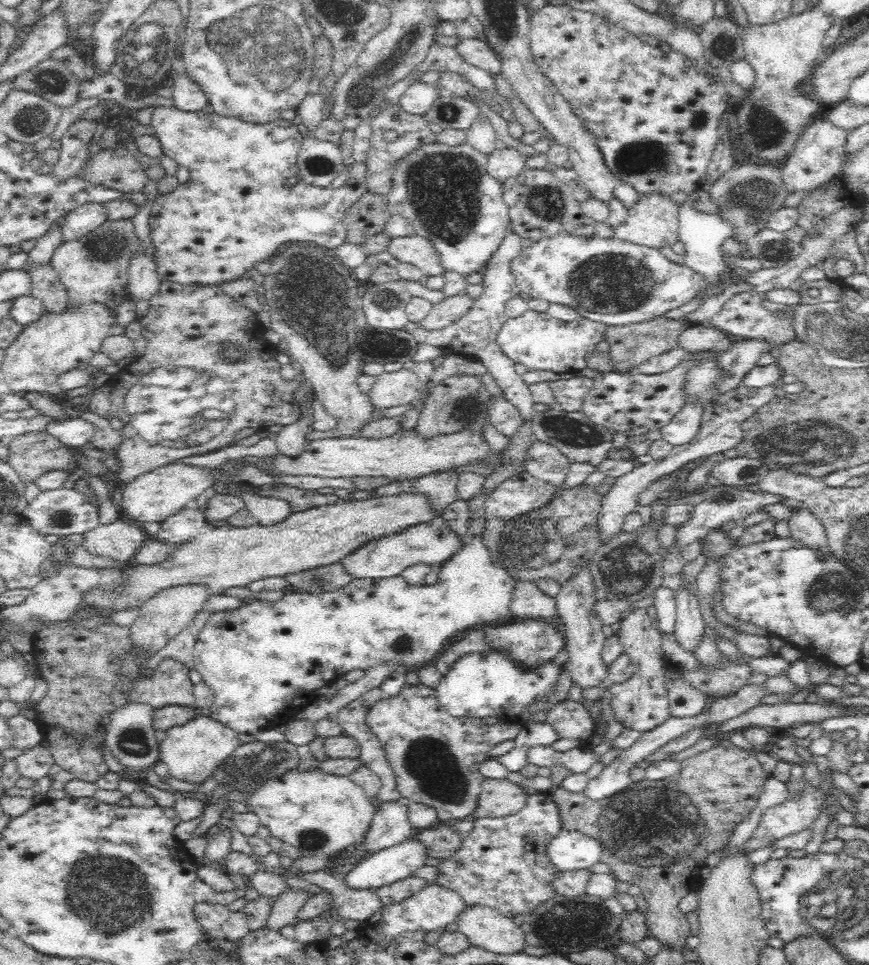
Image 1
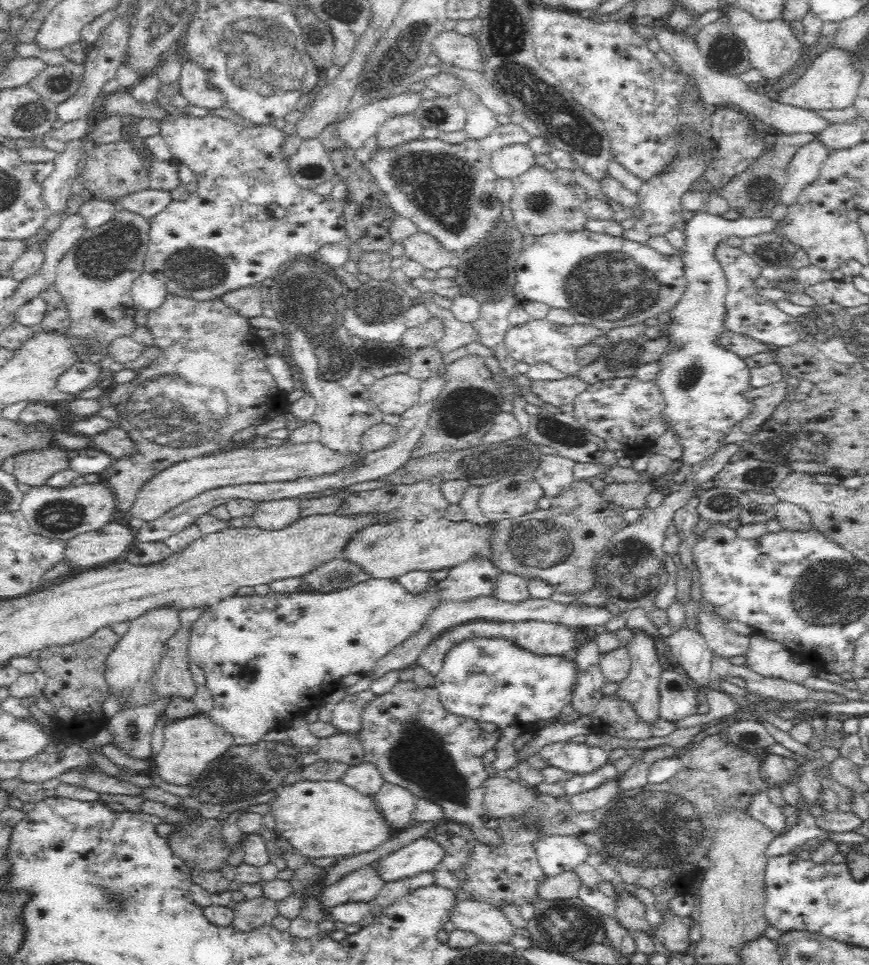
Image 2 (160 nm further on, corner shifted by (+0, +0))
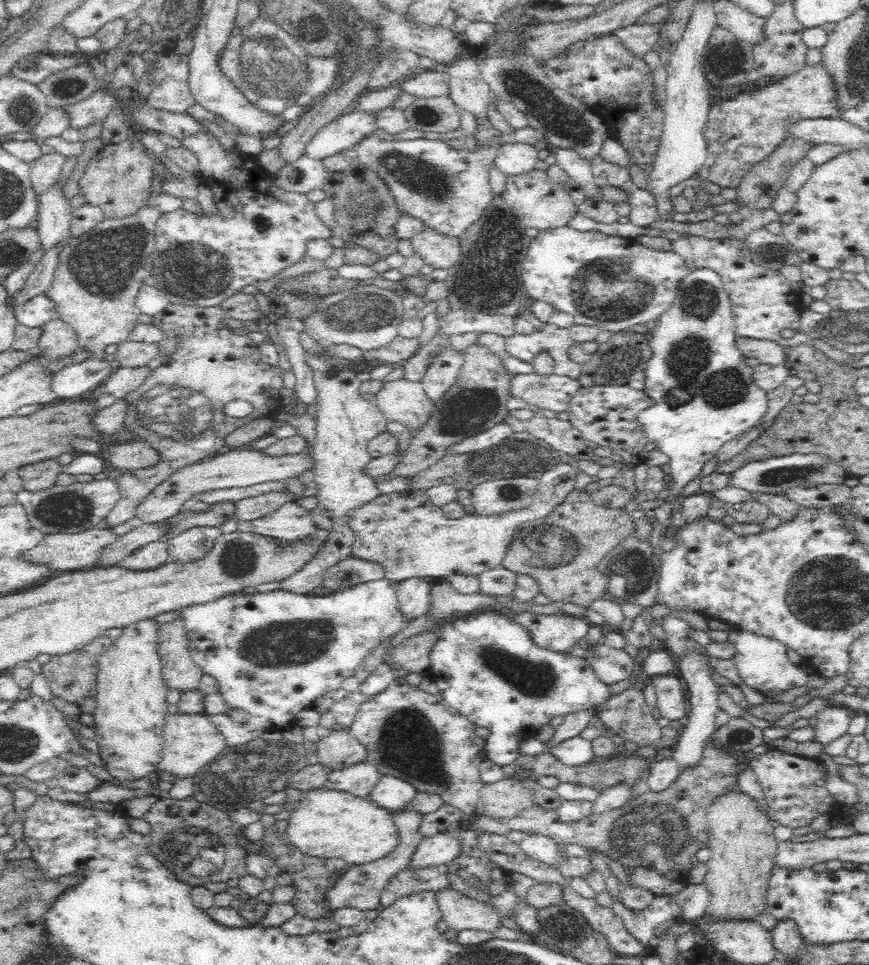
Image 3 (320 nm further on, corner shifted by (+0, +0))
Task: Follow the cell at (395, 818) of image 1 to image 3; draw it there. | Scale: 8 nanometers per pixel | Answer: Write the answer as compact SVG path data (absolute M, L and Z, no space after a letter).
M384 774L378 778L369 799L379 807L394 813L407 808L417 792L418 790L412 783L390 774Z

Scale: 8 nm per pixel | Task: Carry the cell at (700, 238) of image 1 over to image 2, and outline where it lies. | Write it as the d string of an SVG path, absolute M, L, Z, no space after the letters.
M706 210L684 224L685 246L679 253L683 258L687 284L676 306L667 312L670 322L663 330L668 348L656 360L660 370L654 378L665 406L660 412L660 421L666 425L666 430L674 433L683 451L679 459L682 466L674 474L670 484L672 488L681 487L696 464L725 448L724 438L728 438L733 426L755 409L746 395L752 388L750 368L744 363L744 358L720 346L719 336L726 331L727 278L716 261L714 248L729 236L745 239L766 234L772 232L777 224L768 216L742 216L731 220L728 216L710 215Z

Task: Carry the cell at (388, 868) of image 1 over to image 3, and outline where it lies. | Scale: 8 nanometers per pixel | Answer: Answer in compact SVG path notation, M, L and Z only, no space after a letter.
M447 829L432 836L424 837L414 851L409 866L428 868L428 866L447 865L461 851L457 829Z

